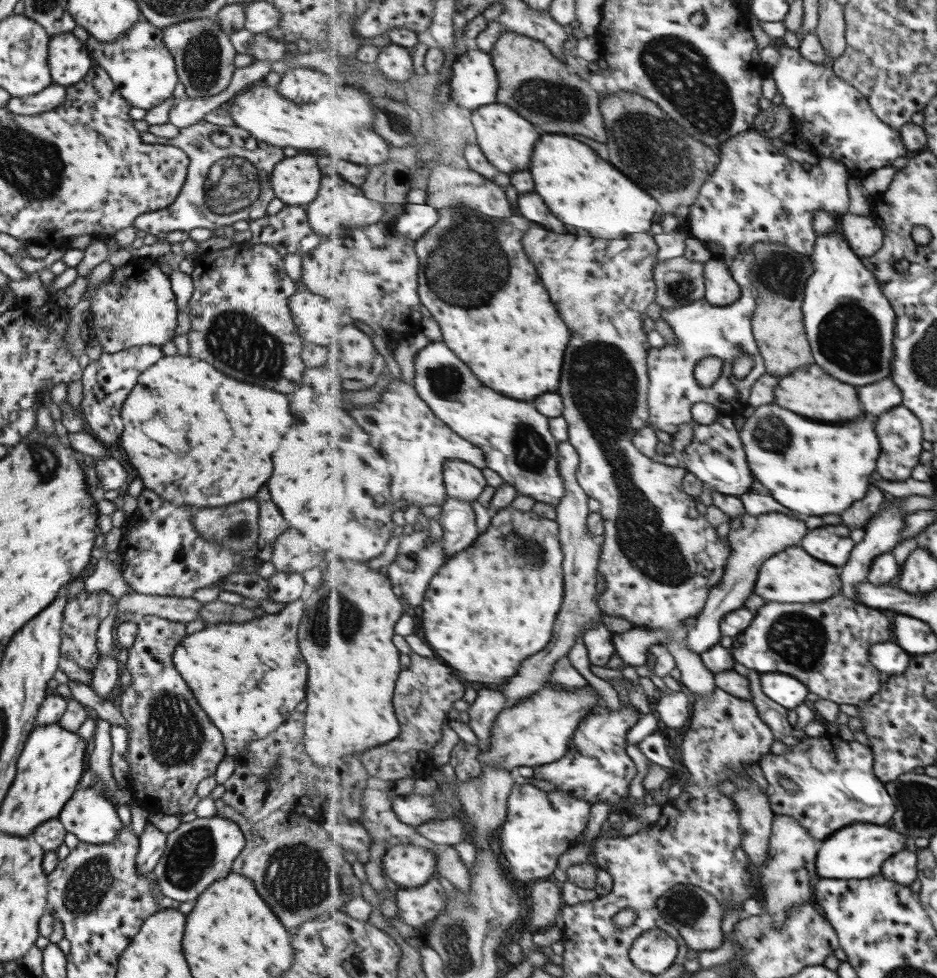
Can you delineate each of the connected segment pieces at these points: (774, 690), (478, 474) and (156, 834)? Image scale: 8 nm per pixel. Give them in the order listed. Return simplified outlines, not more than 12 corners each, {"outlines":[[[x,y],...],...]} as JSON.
{"outlines":[[[785,673],[761,677],[774,706],[805,705],[808,686]],[[461,459],[444,466],[449,497],[476,501],[487,488],[481,469]],[[147,823],[138,836],[135,862],[152,872],[164,849],[166,834]]]}

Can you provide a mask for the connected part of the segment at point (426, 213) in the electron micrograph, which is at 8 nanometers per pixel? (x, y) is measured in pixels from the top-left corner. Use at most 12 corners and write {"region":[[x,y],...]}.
{"region":[[405,203],[395,228],[419,240],[439,222],[427,204]]}

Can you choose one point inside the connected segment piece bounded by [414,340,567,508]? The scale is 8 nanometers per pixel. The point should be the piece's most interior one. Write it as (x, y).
(518, 442)

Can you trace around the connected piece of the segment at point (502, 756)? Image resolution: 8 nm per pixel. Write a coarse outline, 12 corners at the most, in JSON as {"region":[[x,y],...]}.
{"region":[[545,686],[501,712],[483,766],[539,768],[605,703]]}

